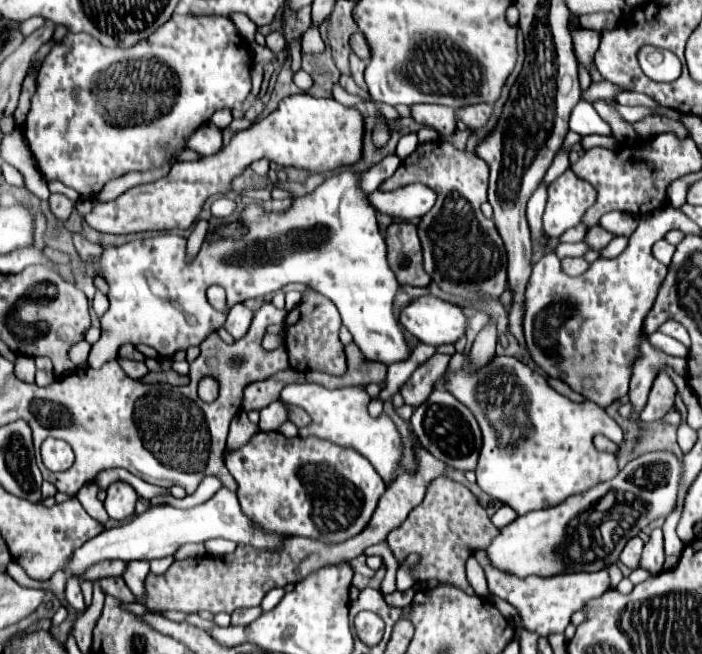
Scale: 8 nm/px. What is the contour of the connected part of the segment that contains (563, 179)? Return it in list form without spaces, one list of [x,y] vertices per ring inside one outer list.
[[[571,169],[563,173],[549,185],[549,201],[543,213],[545,235],[559,239],[567,229],[579,225],[595,199],[595,187],[579,179]]]

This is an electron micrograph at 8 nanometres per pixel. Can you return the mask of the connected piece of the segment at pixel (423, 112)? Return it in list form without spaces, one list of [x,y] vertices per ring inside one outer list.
[[[413,105],[411,107],[413,119],[421,125],[433,127],[439,133],[441,141],[449,141],[455,133],[455,117],[449,107],[443,105]]]

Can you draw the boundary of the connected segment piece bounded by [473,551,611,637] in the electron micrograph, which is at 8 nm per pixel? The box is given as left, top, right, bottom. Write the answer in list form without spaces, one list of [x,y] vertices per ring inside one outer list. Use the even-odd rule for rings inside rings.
[[[475,551],[473,557],[481,563],[481,567],[485,569],[487,581],[489,581],[489,591],[505,601],[509,601],[521,615],[523,619],[523,627],[529,631],[535,631],[541,637],[553,635],[553,633],[563,633],[565,627],[569,625],[569,617],[579,611],[581,607],[585,607],[585,603],[589,599],[597,599],[599,595],[603,595],[605,591],[611,589],[609,583],[609,575],[607,569],[597,571],[597,573],[565,573],[565,575],[555,575],[555,577],[513,577],[507,575],[495,567],[489,565],[487,555],[483,551]]]

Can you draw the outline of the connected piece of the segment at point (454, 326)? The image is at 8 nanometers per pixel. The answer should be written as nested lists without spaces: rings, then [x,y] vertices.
[[[433,295],[413,299],[401,311],[403,327],[421,343],[439,347],[457,343],[467,333],[467,317],[461,307]]]

